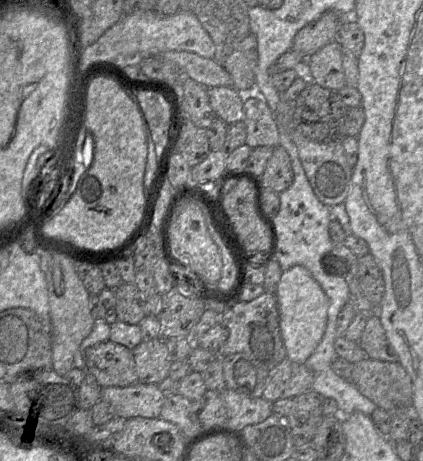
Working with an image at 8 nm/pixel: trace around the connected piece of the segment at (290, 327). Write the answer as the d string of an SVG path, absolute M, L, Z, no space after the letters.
M301 265L292 266L282 272L275 297L287 359L304 364L324 335L329 299L311 273Z

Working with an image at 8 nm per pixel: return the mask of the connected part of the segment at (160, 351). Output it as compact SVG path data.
M157 338L142 341L132 353L139 382L159 384L168 377L172 362L164 340Z

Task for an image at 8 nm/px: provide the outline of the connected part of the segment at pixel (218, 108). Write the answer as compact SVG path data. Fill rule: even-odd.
M216 86L207 89L211 108L217 118L227 125L241 122L244 119L244 97L234 87Z

